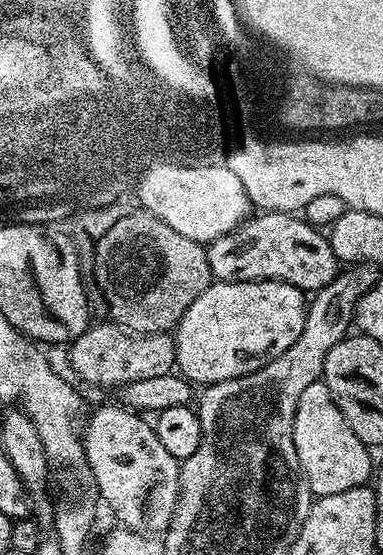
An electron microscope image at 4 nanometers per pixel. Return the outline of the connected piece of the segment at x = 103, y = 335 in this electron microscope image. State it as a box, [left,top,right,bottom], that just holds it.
[69,321,175,389]

